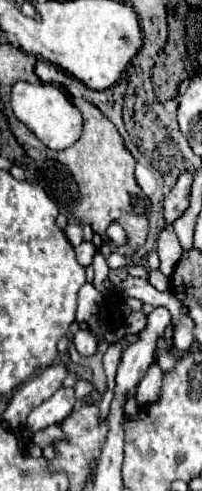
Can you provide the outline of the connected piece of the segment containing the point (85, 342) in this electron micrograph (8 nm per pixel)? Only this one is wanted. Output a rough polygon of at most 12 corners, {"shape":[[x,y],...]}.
{"shape":[[79,330],[73,344],[81,356],[97,350],[97,338],[89,330]]}

